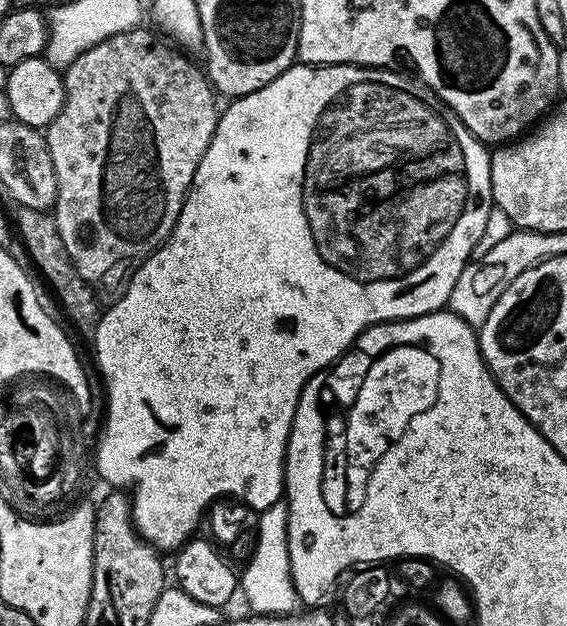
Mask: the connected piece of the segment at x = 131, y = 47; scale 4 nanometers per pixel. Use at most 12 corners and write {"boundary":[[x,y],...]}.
{"boundary":[[139,26],[44,129],[74,271],[113,301],[212,142],[205,71]]}

